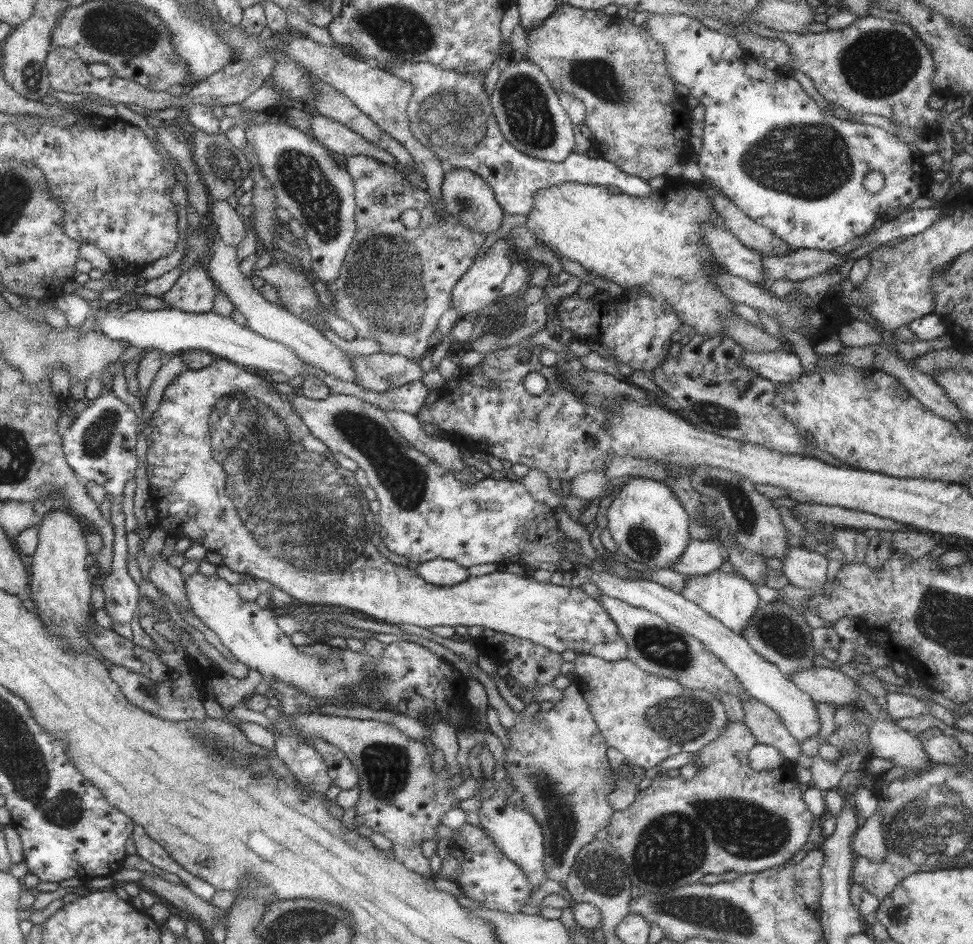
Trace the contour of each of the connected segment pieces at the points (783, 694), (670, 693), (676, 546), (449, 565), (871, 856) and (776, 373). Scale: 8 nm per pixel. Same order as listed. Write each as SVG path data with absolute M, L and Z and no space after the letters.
M578 565L573 567L571 573L571 586L580 587L586 581L593 582L600 590L601 594L609 597L615 597L617 600L625 601L625 604L633 605L636 608L647 609L648 612L655 613L670 625L682 629L695 639L704 644L705 649L713 652L713 655L719 657L725 667L733 672L735 678L741 686L752 696L766 704L771 710L775 711L781 723L785 725L785 730L799 744L805 738L817 738L820 730L820 722L817 716L815 703L811 700L809 694L799 690L795 684L787 680L779 669L767 662L767 659L759 656L741 635L735 634L724 624L721 624L716 618L700 610L694 602L683 598L681 593L673 592L660 584L647 579L625 579L617 578L607 571L597 572L591 567Z
M577 655L572 663L575 666L573 682L580 689L589 712L599 726L601 736L608 746L623 754L628 764L639 766L646 771L679 752L698 752L701 747L725 731L728 714L724 710L724 705L705 690L691 690L676 680L653 676L652 673L637 668L637 665L626 658L609 662L601 657Z
M631 478L604 509L606 529L617 544L618 553L647 566L647 571L668 568L688 546L687 514L673 492L659 481Z
M428 560L419 564L415 570L432 585L455 585L465 582L469 577L467 568L452 560Z
M876 810L864 826L858 828L856 836L853 836L853 852L869 861L883 861L886 849L882 838L882 824L883 818Z
M744 350L740 357L740 366L777 384L795 382L804 374L798 357L785 351L751 353Z

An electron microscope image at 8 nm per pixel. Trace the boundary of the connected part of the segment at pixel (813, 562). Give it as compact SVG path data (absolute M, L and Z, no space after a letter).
M789 546L781 558L781 571L788 583L803 589L819 589L825 582L825 555Z

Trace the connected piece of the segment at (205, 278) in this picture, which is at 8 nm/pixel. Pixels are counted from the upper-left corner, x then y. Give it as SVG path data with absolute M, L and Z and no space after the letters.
M195 263L187 271L180 273L173 286L160 297L168 308L201 314L211 310L216 293L217 288L209 278L206 265Z

